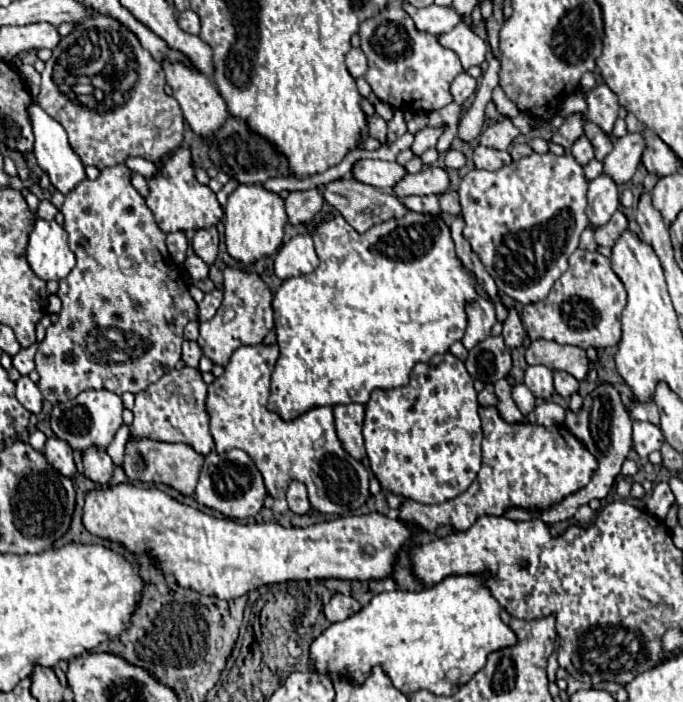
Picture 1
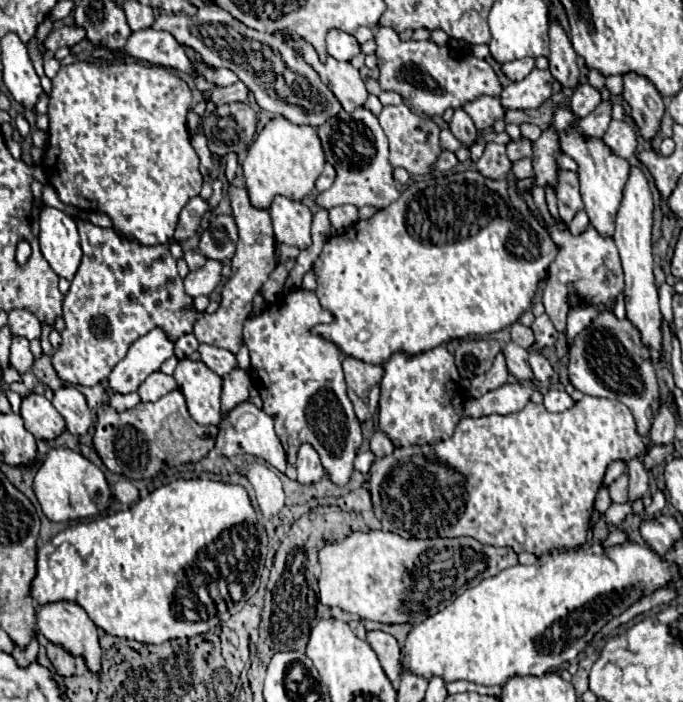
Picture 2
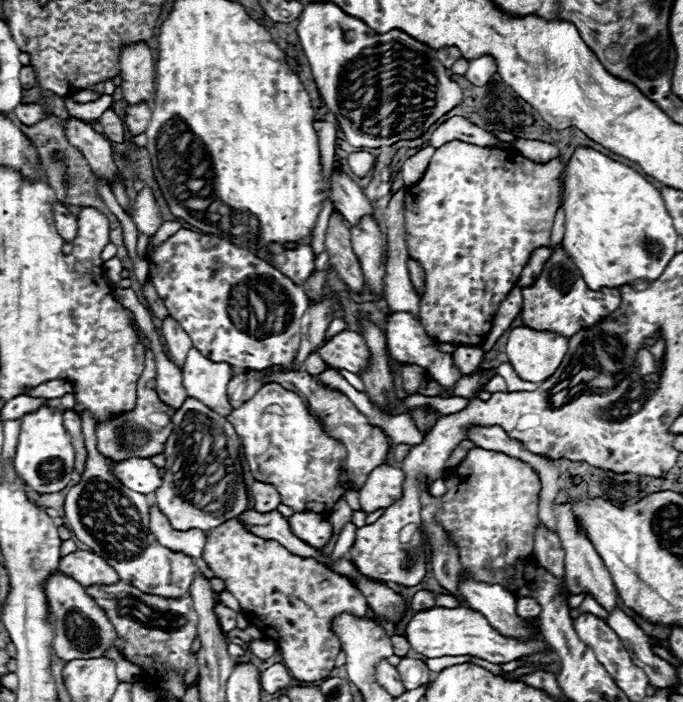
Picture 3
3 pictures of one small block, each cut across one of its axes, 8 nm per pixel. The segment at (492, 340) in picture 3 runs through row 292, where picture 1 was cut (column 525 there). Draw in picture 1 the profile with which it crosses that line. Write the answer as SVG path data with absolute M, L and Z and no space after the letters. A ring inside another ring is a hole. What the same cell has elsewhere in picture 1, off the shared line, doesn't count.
M602 382L598 384L586 398L584 398L584 406L578 414L574 414L572 410L566 412L566 428L590 450L590 454L596 456L598 460L598 468L596 472L592 474L592 480L588 486L584 486L582 490L578 490L576 494L570 494L566 496L562 502L558 504L552 504L550 508L542 508L542 510L526 510L526 508L508 508L504 512L506 518L510 520L534 520L534 518L540 518L542 522L546 524L554 524L554 522L562 522L562 520L568 520L574 516L576 508L582 506L582 504L588 504L592 498L606 498L606 494L610 492L610 486L614 484L614 478L620 474L620 466L622 462L626 460L630 448L632 448L632 442L630 442L630 434L632 434L632 418L628 414L628 410L624 408L622 400L620 400L620 394L618 390L608 384L608 382Z

